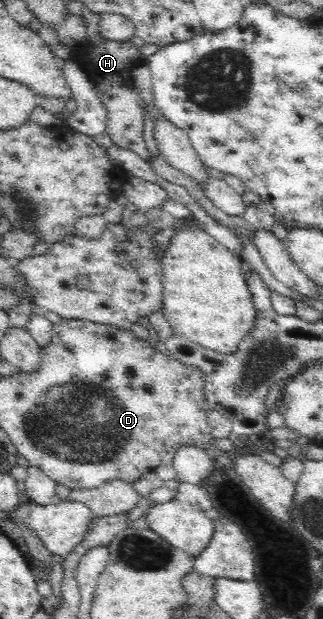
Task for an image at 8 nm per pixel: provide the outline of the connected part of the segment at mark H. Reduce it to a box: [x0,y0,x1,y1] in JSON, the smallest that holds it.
[69,40,151,164]

